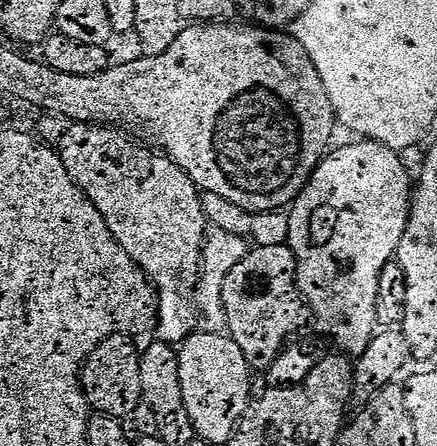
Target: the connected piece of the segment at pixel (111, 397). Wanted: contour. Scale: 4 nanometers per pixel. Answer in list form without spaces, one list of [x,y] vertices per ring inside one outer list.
[[[124,333],[111,335],[103,339],[85,360],[81,370],[81,390],[89,401],[90,410],[105,413],[108,417],[128,419],[137,408],[142,408],[143,379],[139,379],[142,350],[139,345],[137,349],[133,339]]]

